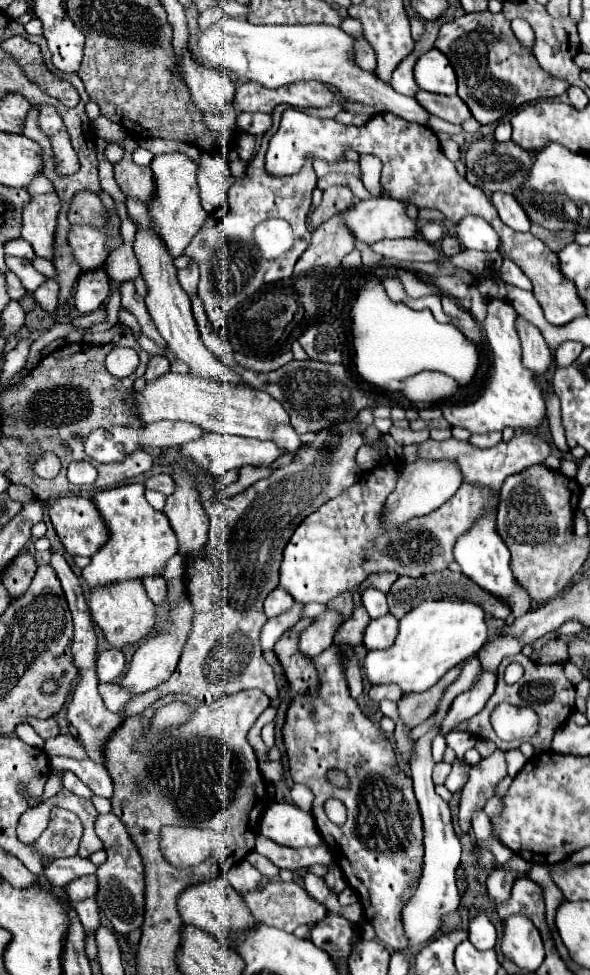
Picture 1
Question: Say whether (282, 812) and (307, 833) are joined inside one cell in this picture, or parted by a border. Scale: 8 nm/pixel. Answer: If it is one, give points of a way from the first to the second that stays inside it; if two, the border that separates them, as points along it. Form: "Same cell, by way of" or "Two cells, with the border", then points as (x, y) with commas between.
Same cell, by way of (295, 818)

